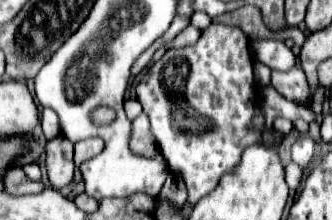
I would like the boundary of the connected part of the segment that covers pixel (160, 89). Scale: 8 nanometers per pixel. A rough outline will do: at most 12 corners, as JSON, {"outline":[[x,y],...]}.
{"outline":[[211,24],[137,98],[189,204],[261,134],[249,38]]}

